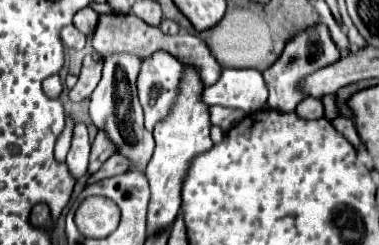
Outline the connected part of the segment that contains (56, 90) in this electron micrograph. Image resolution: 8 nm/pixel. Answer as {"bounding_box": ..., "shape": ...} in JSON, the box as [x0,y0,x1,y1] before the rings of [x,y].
{"bounding_box":[43,74,63,98],"shape":[[[55,74],[55,76],[49,76],[47,80],[43,80],[43,92],[45,92],[49,98],[59,98],[61,90],[63,90],[63,84],[61,84],[61,80],[59,80],[57,74]]]}

